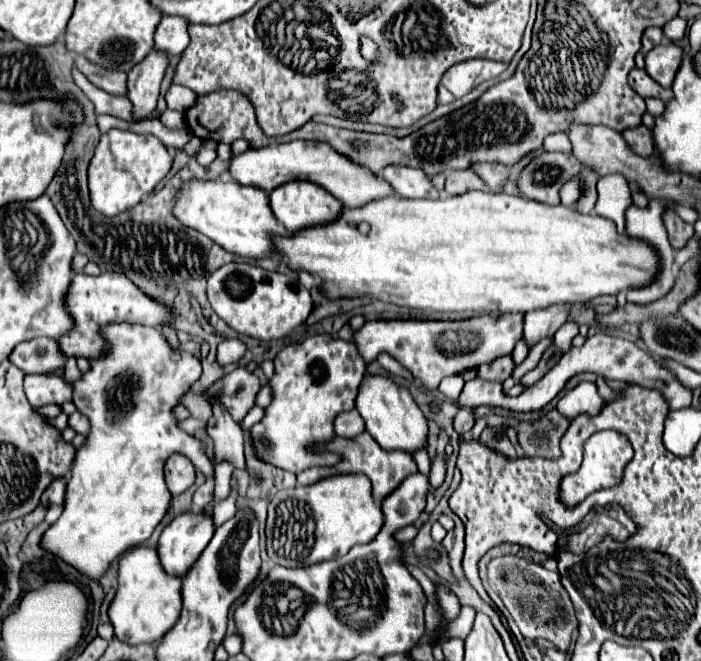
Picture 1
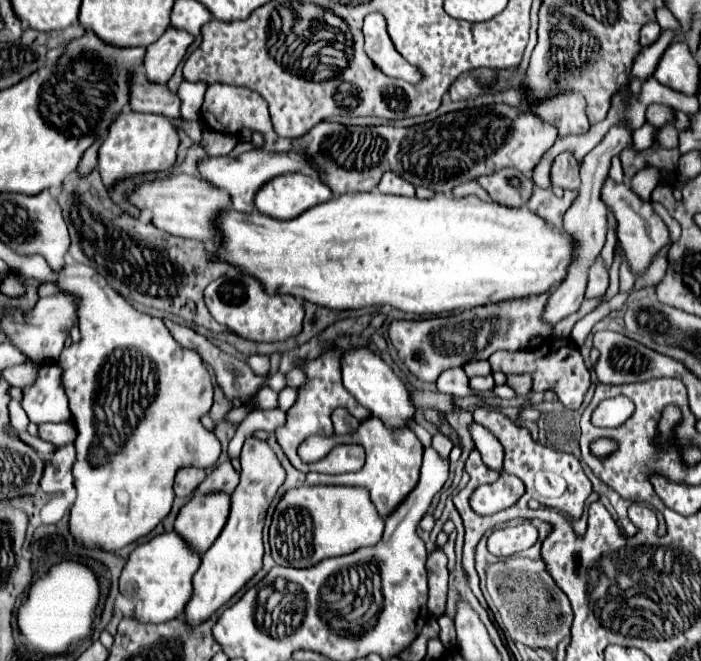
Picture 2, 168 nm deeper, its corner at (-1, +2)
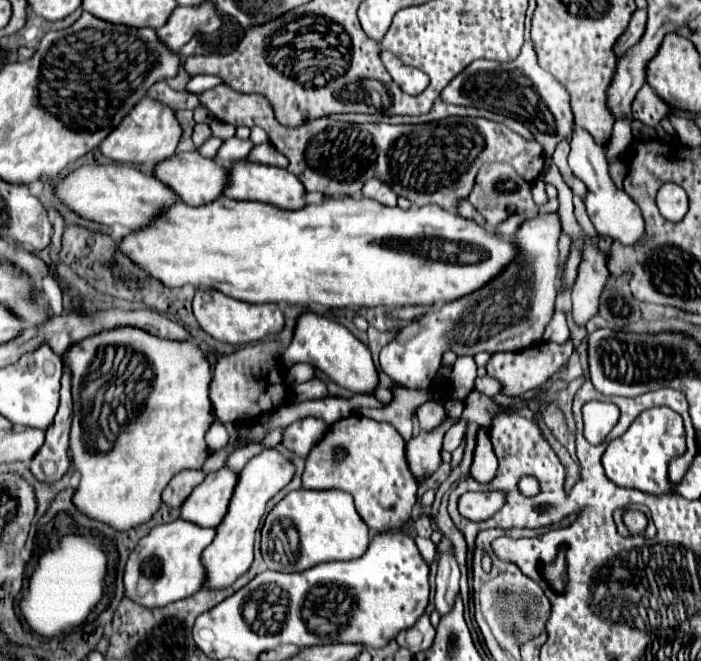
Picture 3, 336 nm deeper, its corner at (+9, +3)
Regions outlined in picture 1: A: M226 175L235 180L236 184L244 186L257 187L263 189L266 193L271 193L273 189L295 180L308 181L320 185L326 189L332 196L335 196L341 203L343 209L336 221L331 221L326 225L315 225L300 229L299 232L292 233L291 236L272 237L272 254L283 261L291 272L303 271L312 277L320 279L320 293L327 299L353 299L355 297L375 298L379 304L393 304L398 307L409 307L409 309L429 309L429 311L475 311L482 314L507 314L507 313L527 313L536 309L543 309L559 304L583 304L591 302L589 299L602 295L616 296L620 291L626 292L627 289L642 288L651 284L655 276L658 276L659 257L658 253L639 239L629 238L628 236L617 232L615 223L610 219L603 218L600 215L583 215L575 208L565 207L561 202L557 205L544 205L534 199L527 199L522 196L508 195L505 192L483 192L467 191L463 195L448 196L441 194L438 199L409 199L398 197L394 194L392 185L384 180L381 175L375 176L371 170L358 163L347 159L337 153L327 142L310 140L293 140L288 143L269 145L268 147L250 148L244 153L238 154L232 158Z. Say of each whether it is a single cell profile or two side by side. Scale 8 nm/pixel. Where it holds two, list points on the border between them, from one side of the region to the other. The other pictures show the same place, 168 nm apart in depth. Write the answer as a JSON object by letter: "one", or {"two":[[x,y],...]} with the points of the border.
{"A":{"two":[[393,194],[374,198],[359,206],[343,206]]}}

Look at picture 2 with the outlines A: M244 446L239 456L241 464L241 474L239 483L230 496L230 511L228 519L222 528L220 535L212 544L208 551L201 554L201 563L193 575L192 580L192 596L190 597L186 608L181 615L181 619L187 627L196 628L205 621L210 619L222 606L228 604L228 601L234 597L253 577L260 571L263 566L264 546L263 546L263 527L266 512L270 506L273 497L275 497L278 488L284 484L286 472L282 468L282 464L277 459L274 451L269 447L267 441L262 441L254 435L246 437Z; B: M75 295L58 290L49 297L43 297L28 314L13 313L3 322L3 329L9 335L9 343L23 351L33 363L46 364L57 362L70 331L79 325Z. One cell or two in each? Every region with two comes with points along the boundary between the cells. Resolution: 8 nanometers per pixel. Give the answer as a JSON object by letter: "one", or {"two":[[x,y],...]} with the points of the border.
{"A":"one","B":"one"}

